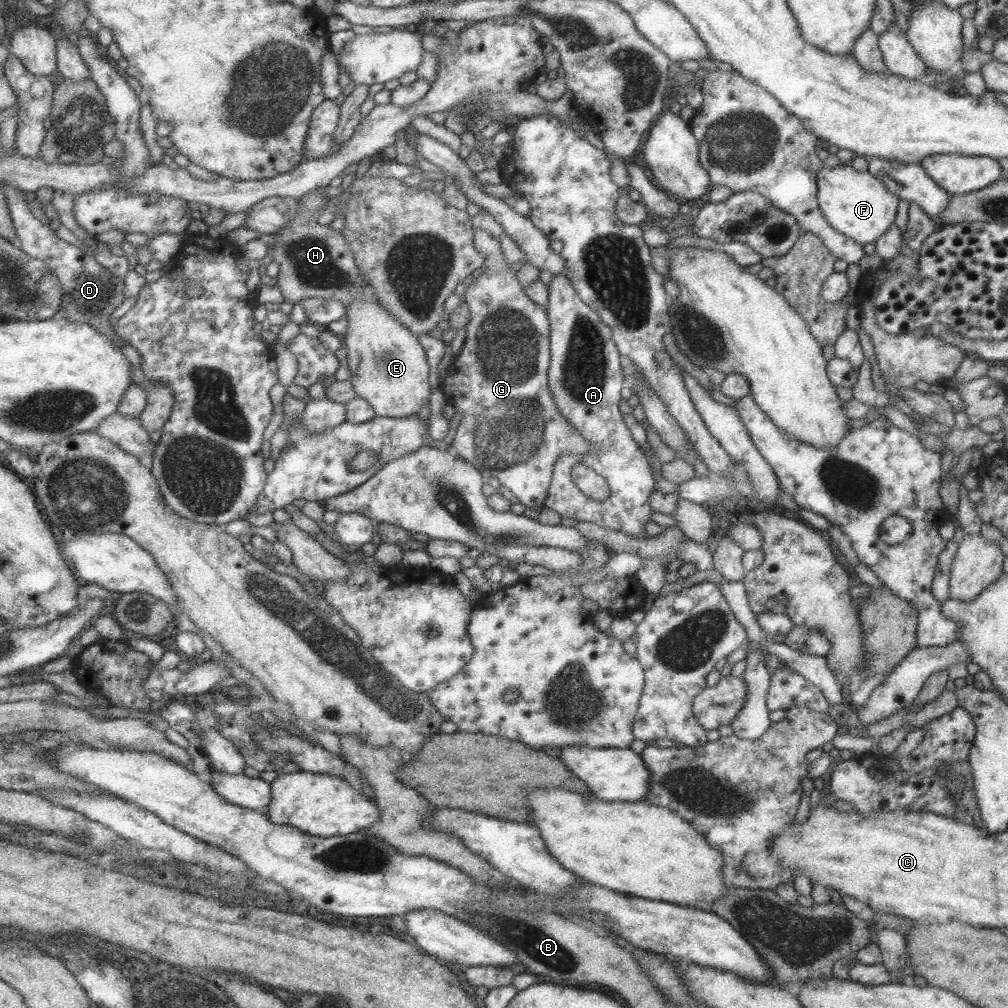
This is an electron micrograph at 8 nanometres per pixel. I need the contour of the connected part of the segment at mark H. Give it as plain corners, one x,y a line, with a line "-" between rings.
319,189
308,193
301,200
305,212
299,214
291,222
291,226
274,234
276,241
270,244
270,256
274,262
281,265
279,287
290,303
299,303
303,299
317,297
334,298
349,306
350,302
362,293
360,290
367,286
367,281
362,278
363,272
359,269
357,258
345,236
341,231
319,224
318,216
315,216
317,211
329,201
329,196

